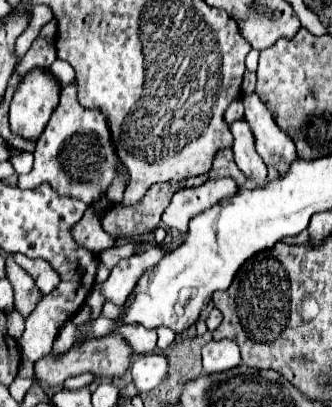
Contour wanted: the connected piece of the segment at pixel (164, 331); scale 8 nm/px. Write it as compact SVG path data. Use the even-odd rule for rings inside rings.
M160 327L160 329L158 329L158 349L160 349L160 351L166 351L166 349L174 343L174 337L176 337L176 333L174 333L172 329Z

